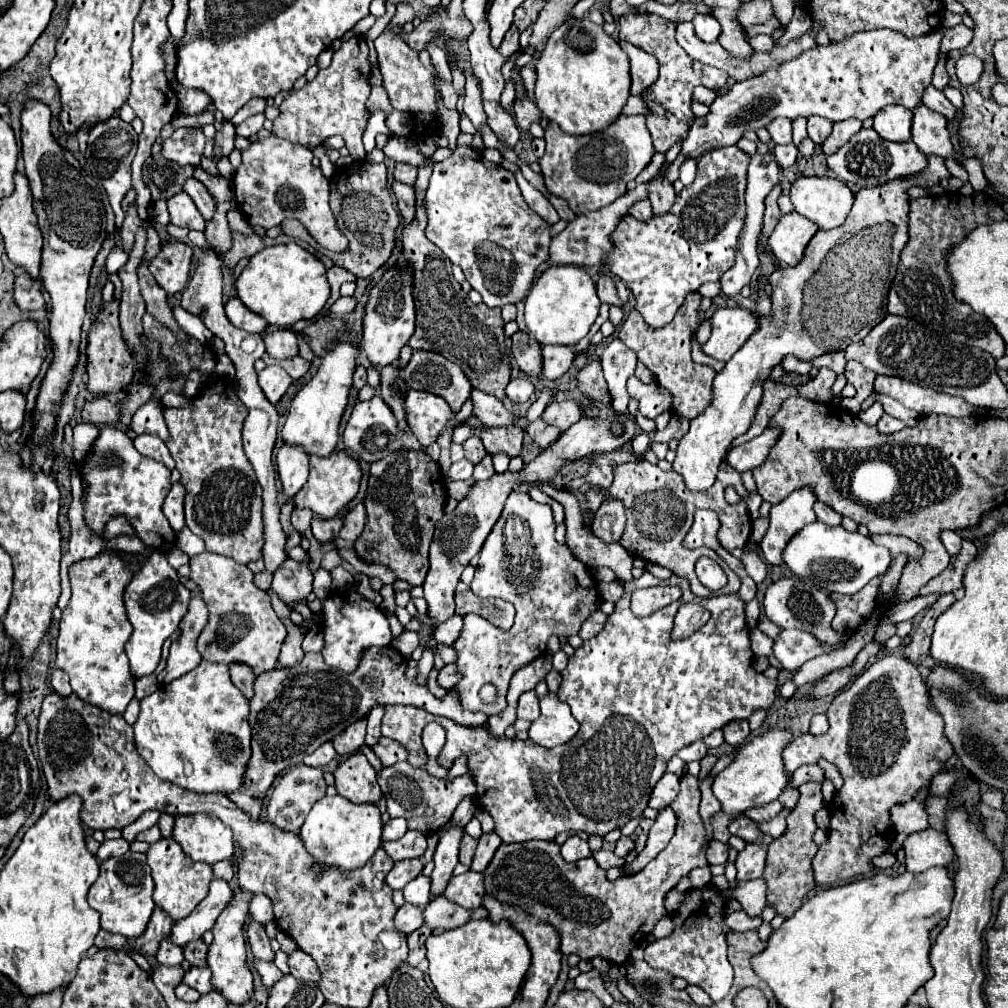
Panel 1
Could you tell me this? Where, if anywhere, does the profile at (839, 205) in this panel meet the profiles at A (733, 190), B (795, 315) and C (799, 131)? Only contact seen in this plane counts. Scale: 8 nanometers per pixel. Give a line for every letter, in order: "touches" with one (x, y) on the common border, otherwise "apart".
A: apart
B: touches (845, 218)
C: apart

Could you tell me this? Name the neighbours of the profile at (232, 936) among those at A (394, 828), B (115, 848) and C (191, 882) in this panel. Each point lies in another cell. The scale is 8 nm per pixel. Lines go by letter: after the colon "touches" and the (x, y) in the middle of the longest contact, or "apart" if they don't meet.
A: apart
B: apart
C: apart

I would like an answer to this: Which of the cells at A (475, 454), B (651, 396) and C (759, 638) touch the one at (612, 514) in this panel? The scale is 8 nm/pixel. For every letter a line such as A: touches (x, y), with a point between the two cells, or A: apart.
A: apart
B: apart
C: apart

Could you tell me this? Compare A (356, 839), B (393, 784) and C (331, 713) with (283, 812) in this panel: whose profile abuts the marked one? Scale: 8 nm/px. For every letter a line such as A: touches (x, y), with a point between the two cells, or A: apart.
A: touches (309, 812)
B: apart
C: touches (294, 765)

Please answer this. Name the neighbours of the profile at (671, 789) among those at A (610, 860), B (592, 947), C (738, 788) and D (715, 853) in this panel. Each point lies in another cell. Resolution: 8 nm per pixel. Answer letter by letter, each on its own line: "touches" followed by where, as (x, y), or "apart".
A: apart
B: touches (678, 793)
C: apart
D: apart

